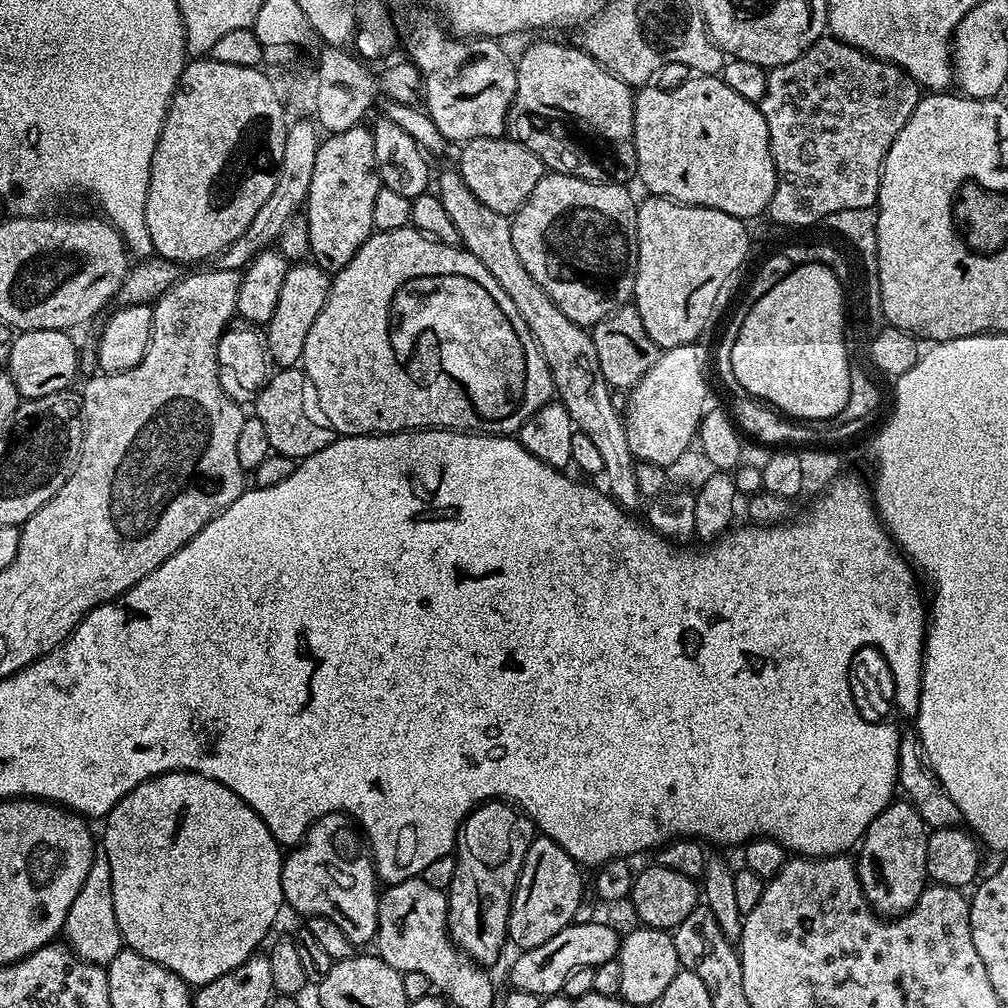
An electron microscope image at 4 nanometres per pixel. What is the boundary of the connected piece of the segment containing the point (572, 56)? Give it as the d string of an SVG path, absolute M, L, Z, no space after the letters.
M544 40L541 44L532 44L524 53L521 54L520 60L515 61L516 66L516 99L515 103L520 104L528 112L539 112L544 122L552 122L548 120L561 120L564 124L569 124L572 128L577 128L584 136L593 136L596 140L601 140L604 144L612 144L612 152L616 155L616 160L620 164L628 164L628 166L635 165L636 163L636 147L632 144L632 131L634 130L634 106L636 105L636 98L634 95L633 85L616 75L616 73L605 68L604 65L598 63L589 52L585 52L583 47L576 46L571 48L568 44L551 44L550 41Z

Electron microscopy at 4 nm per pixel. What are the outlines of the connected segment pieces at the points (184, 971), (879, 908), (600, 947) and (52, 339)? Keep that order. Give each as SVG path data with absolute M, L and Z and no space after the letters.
M164 772L160 776L151 776L142 782L130 794L126 794L108 811L104 824L104 848L102 854L110 862L110 874L114 886L114 916L118 918L120 939L131 951L142 954L162 966L166 966L174 974L178 974L189 986L209 984L222 974L230 974L242 962L246 962L257 951L256 948L268 936L272 923L280 916L280 907L285 907L284 891L282 890L282 859L281 845L270 834L266 822L258 818L258 814L234 790L222 786L215 778L206 778L200 772Z
M900 798L889 804L874 822L864 831L864 839L858 845L860 857L855 857L856 877L860 880L860 889L864 891L864 899L872 907L873 912L884 918L895 918L909 912L916 905L918 898L923 894L928 880L926 866L926 842L929 829L914 805L907 799Z
M591 922L589 924L570 923L550 942L542 942L542 946L525 948L520 957L512 964L512 985L515 990L526 990L530 994L547 998L563 993L564 983L575 968L597 968L602 962L617 959L621 937L617 929L607 922Z
M30 330L21 331L13 335L10 343L7 345L8 365L6 371L12 377L14 386L18 386L21 397L24 400L33 400L34 398L46 398L46 394L62 392L73 387L72 379L76 376L76 360L78 364L78 352L76 356L76 344L71 340L69 333L64 330Z

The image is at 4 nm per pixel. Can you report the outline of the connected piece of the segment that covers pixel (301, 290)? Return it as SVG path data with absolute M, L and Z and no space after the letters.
M296 262L289 267L282 282L282 291L278 293L278 307L274 309L274 318L266 326L268 355L273 365L291 368L304 359L306 334L314 326L314 318L322 314L322 306L328 297L330 287L329 273L314 262Z

